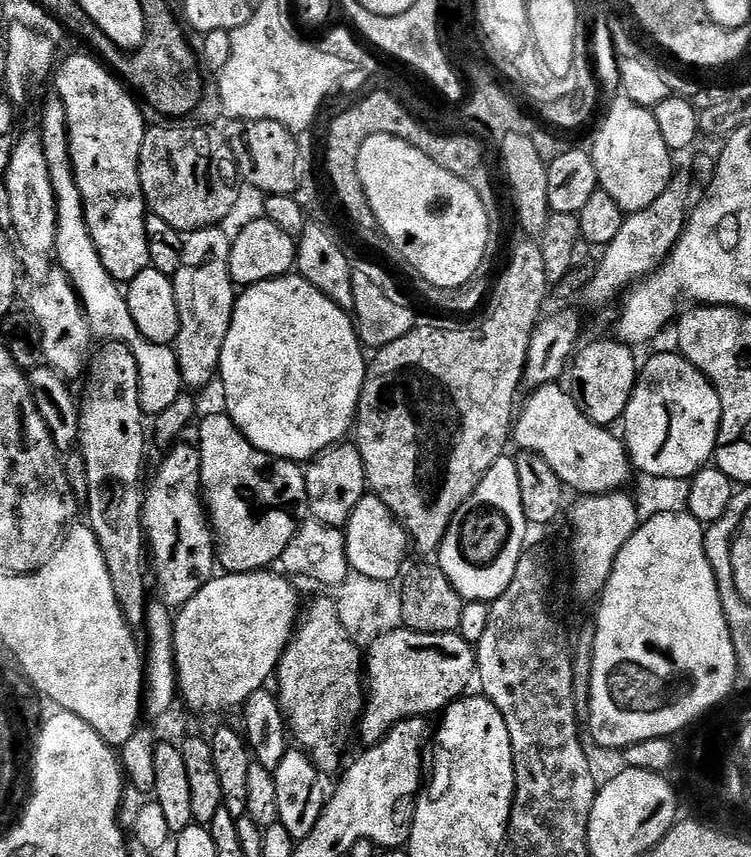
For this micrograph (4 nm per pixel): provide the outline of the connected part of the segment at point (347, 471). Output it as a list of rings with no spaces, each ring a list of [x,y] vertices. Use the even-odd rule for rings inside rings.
[[[341,442],[320,453],[307,465],[304,477],[308,494],[307,511],[311,519],[328,527],[343,529],[355,507],[369,491],[362,454],[352,442]]]

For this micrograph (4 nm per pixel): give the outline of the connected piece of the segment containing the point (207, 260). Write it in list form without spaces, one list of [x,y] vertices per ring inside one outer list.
[[[213,226],[189,233],[185,237],[183,262],[173,276],[180,318],[174,351],[185,387],[190,390],[204,388],[215,381],[238,295],[229,274],[232,240],[224,230]]]

